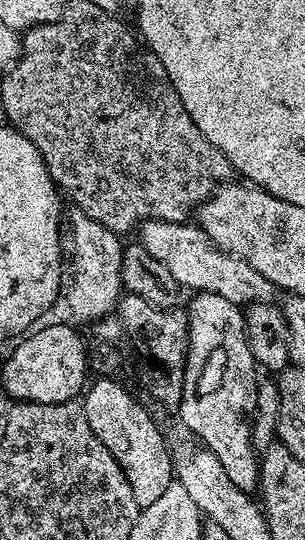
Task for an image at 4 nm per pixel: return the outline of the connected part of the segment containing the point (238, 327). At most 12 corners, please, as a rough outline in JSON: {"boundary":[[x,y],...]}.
{"boundary":[[197,292],[180,421],[258,485],[258,366],[241,306]]}

